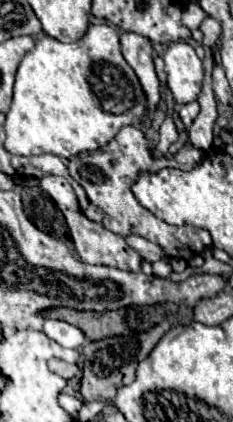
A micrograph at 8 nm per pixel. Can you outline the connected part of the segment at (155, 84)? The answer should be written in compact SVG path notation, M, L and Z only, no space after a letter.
M122 32L120 44L122 44L122 54L124 54L126 62L136 72L136 76L142 84L142 90L146 94L146 110L154 112L160 104L160 80L154 72L152 44L148 38L134 34L134 32Z

